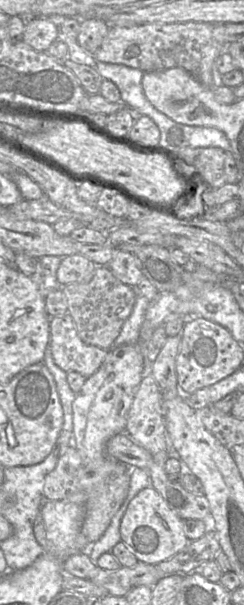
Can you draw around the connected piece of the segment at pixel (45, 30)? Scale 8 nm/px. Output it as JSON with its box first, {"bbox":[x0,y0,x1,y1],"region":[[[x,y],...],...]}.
{"bbox":[23,18,59,52],"region":[[[26,18],[23,42],[38,52],[46,52],[59,37],[57,18]]]}

